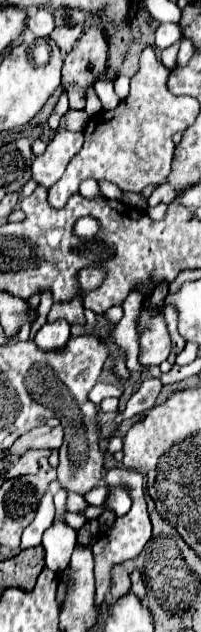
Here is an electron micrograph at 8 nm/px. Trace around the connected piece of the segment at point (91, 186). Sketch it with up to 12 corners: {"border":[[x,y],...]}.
{"border":[[95,179],[82,181],[79,193],[89,199],[103,196]]}

